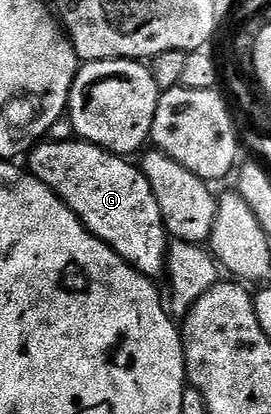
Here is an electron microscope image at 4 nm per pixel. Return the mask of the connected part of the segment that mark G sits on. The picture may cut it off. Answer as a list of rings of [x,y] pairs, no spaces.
[[[50,141],[40,142],[29,153],[29,170],[61,197],[73,213],[105,245],[109,245],[129,265],[133,265],[143,275],[158,280],[168,270],[169,236],[167,227],[163,224],[161,209],[157,205],[157,197],[149,185],[149,181],[143,175],[138,166],[135,167],[122,155],[115,155],[112,151],[101,149],[92,143],[72,141],[70,143],[53,143]]]

